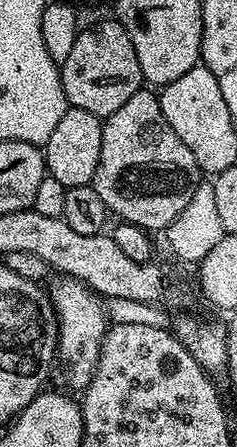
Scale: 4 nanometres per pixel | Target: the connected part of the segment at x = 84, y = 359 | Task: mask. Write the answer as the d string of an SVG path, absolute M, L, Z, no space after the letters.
M66 277L56 280L56 283L49 287L49 298L57 320L57 371L58 374L59 371L63 374L64 388L72 387L67 389L82 393L97 369L101 345L109 326L107 308L104 300L84 283Z

